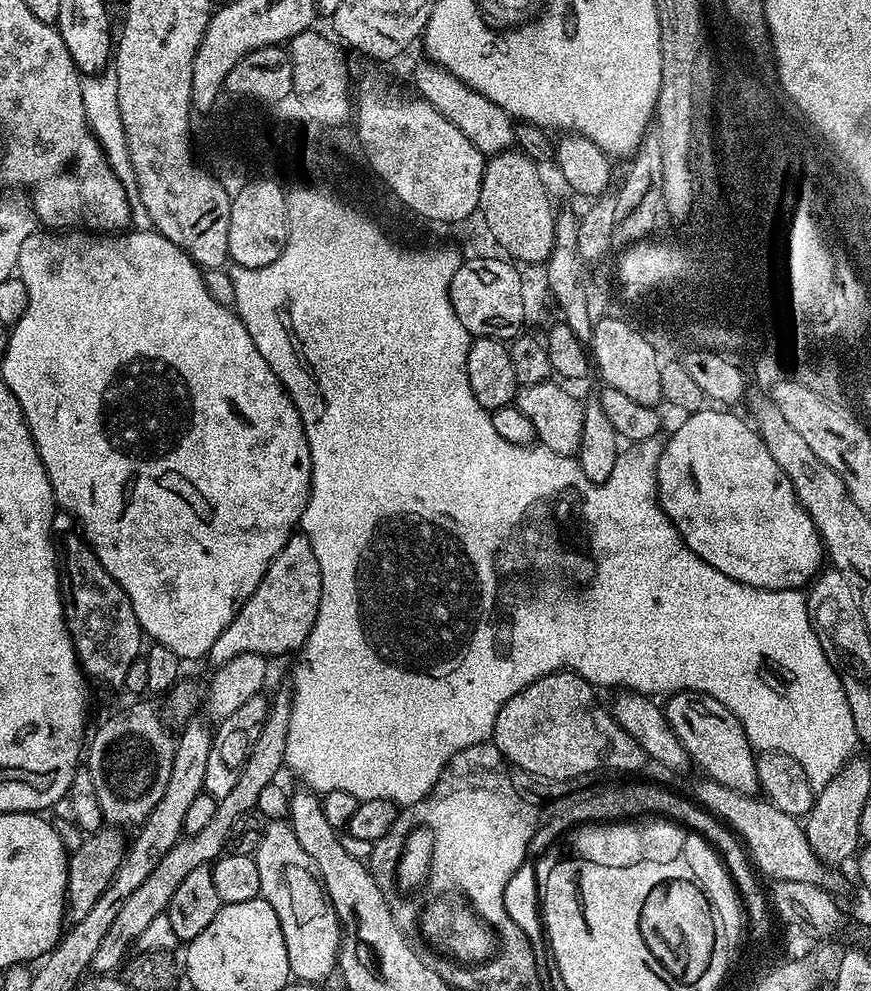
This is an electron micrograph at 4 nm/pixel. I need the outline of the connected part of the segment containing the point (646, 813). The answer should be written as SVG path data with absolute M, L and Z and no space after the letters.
M593 783L590 788L580 788L563 797L562 803L552 812L552 817L545 819L537 828L534 838L530 838L529 853L543 854L563 836L567 836L572 829L581 825L599 824L601 822L634 821L637 818L663 818L675 821L684 828L696 832L716 849L719 857L724 862L725 868L733 884L738 889L740 899L748 896L748 903L742 906L743 911L752 908L752 912L764 912L764 924L774 924L774 913L770 907L766 888L763 888L761 877L758 875L743 843L738 839L731 828L721 821L706 808L671 792L668 788L659 788L656 784L600 784Z

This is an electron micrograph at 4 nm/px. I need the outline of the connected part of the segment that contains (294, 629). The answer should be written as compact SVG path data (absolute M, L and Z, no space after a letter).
M293 534L284 549L270 562L254 594L237 607L230 626L226 626L226 630L218 634L214 646L210 646L207 663L219 666L243 652L256 652L265 658L284 656L287 652L299 653L318 618L321 598L322 574L318 570L318 558L314 558L310 538Z

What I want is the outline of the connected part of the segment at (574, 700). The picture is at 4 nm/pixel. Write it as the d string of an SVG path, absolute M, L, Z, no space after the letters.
M552 672L508 699L495 719L492 742L513 767L555 780L576 780L604 768L636 772L649 763L637 740L596 700L596 690L576 672Z

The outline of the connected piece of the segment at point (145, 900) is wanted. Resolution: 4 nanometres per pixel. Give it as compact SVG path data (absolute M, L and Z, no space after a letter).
M287 691L280 692L267 705L268 717L262 728L262 734L254 742L250 754L244 759L242 774L238 774L238 786L230 790L230 794L219 797L216 810L208 825L203 830L198 830L198 834L193 836L185 835L176 843L174 850L154 866L154 871L130 898L122 905L122 910L114 918L110 925L110 930L102 937L102 946L98 946L98 951L94 953L91 971L96 974L112 974L125 963L129 955L128 947L131 949L137 938L154 922L154 918L165 915L168 907L172 905L174 890L182 886L182 881L203 864L211 865L220 859L222 853L229 847L231 832L235 830L235 823L238 822L247 812L256 812L258 794L262 794L262 789L267 784L273 783L276 776L285 767L284 755L286 754L286 734L290 730L290 714L292 713L292 698Z

